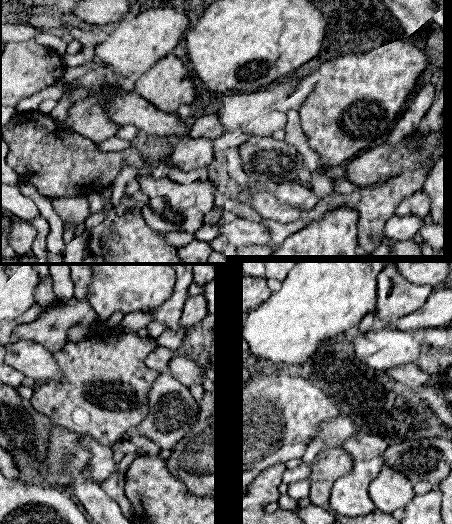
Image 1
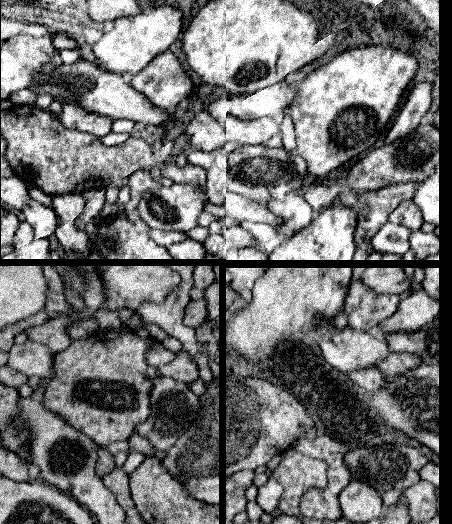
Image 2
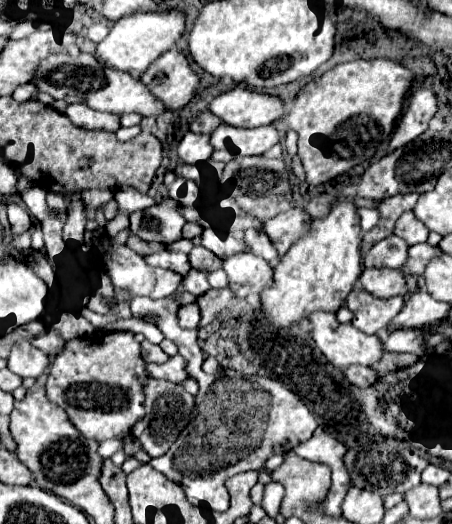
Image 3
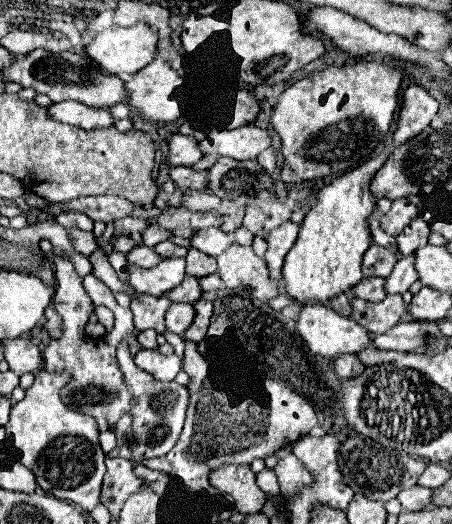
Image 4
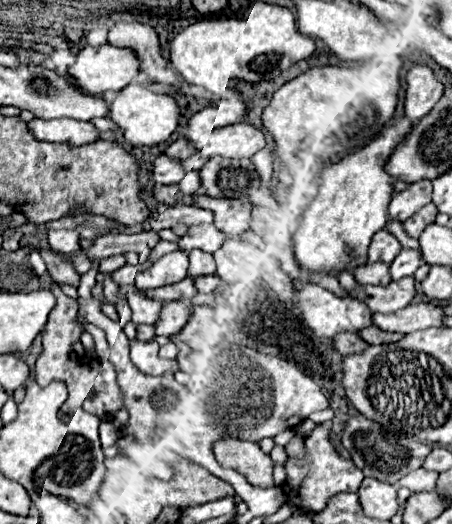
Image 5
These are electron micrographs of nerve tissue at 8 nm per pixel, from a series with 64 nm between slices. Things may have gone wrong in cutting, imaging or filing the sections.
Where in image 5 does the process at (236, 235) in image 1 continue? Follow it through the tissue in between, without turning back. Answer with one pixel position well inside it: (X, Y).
(208, 238)

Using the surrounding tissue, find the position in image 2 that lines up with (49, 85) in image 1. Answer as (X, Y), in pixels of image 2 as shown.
(49, 79)

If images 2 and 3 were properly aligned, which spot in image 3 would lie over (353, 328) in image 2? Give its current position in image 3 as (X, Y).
(356, 329)

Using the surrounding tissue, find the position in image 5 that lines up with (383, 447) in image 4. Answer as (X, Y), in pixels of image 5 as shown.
(392, 429)

